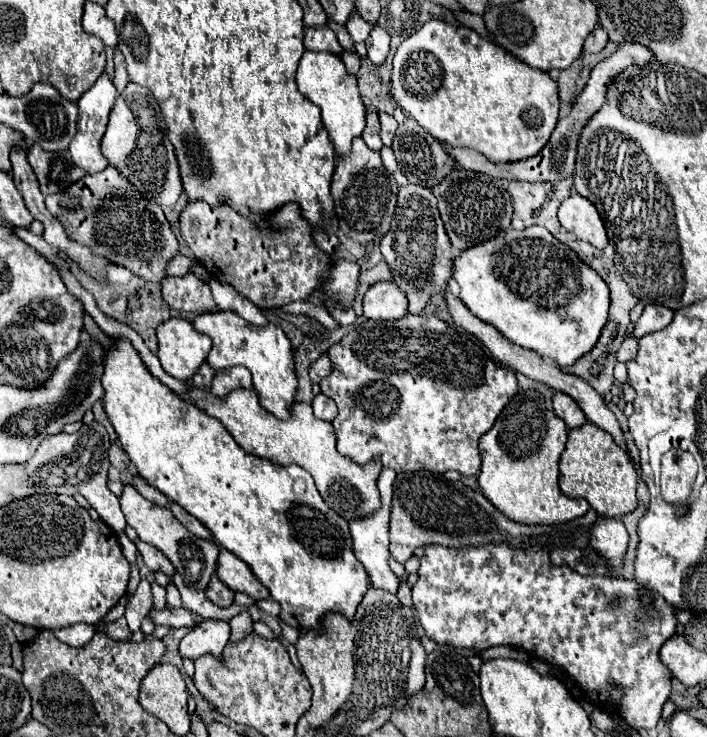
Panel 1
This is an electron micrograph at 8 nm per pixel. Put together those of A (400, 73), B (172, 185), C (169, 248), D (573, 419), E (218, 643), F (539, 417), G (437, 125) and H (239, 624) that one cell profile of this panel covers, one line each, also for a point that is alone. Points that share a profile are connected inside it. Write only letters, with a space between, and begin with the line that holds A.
A G
B
C
D
E
F
H

